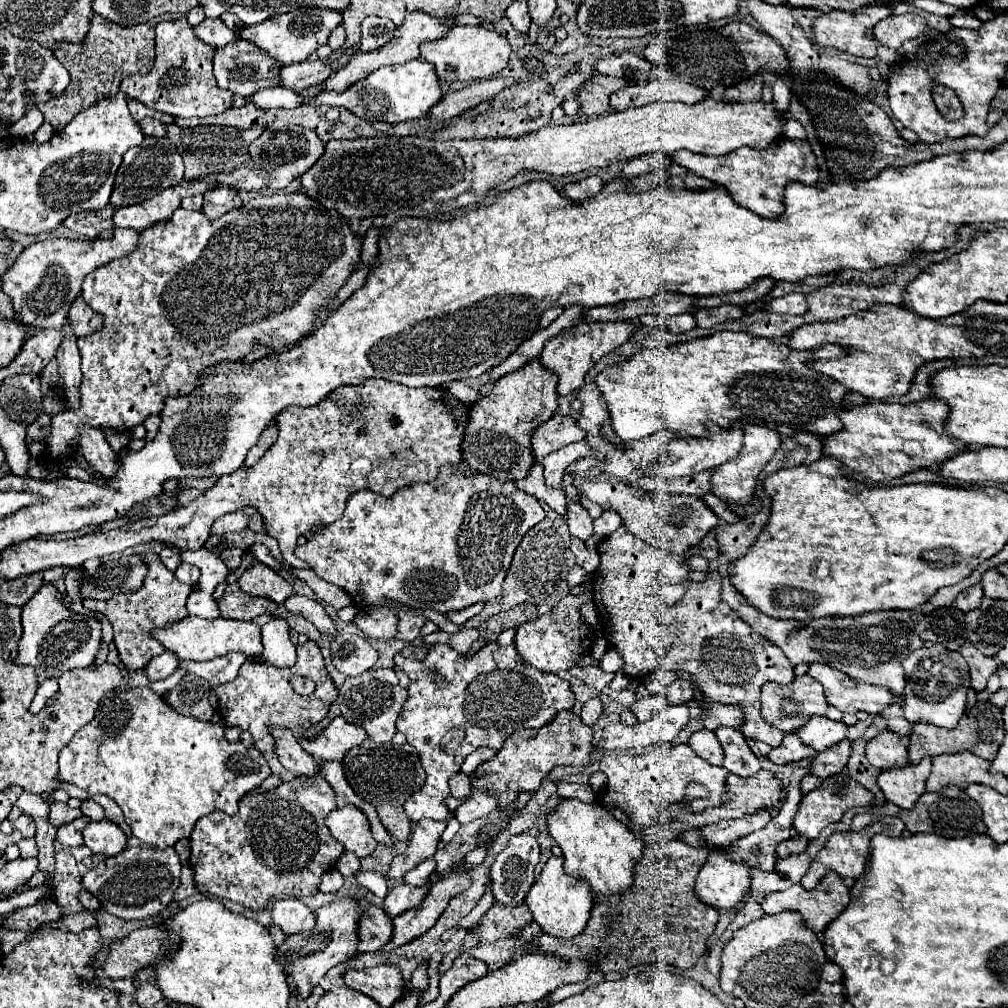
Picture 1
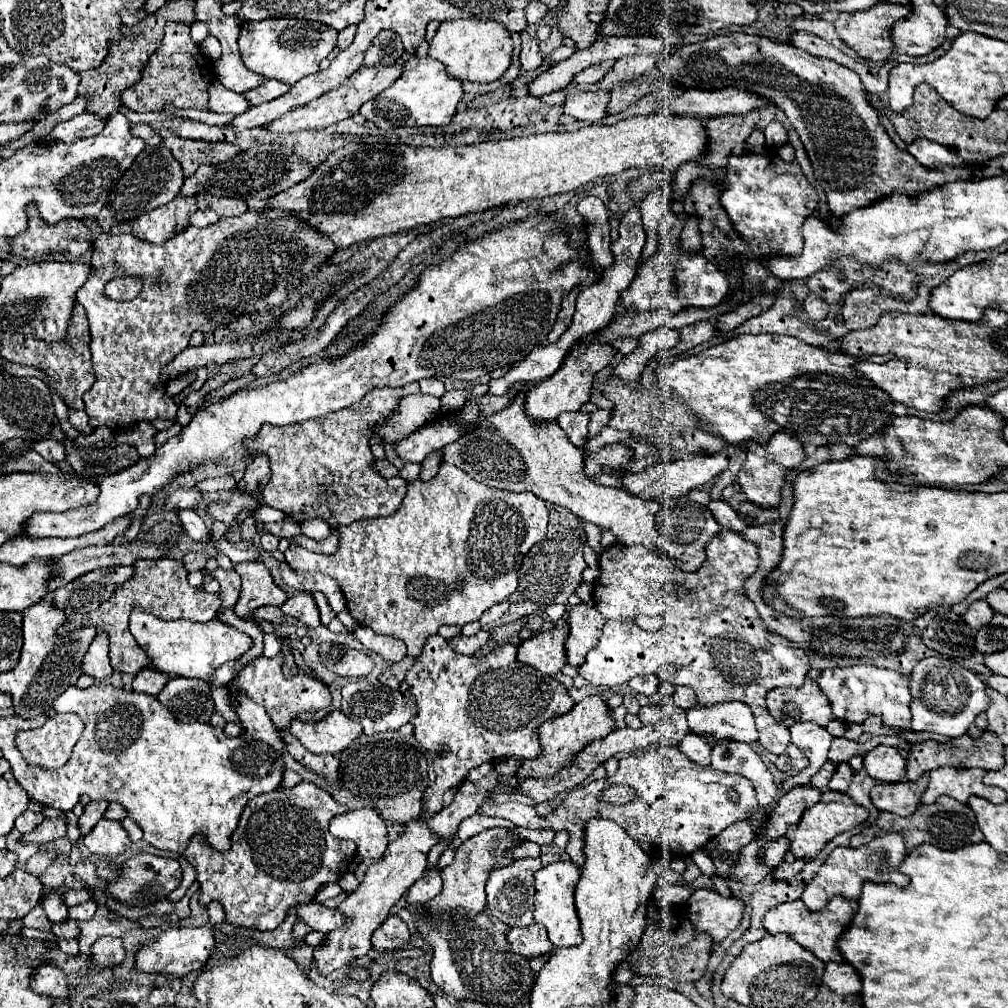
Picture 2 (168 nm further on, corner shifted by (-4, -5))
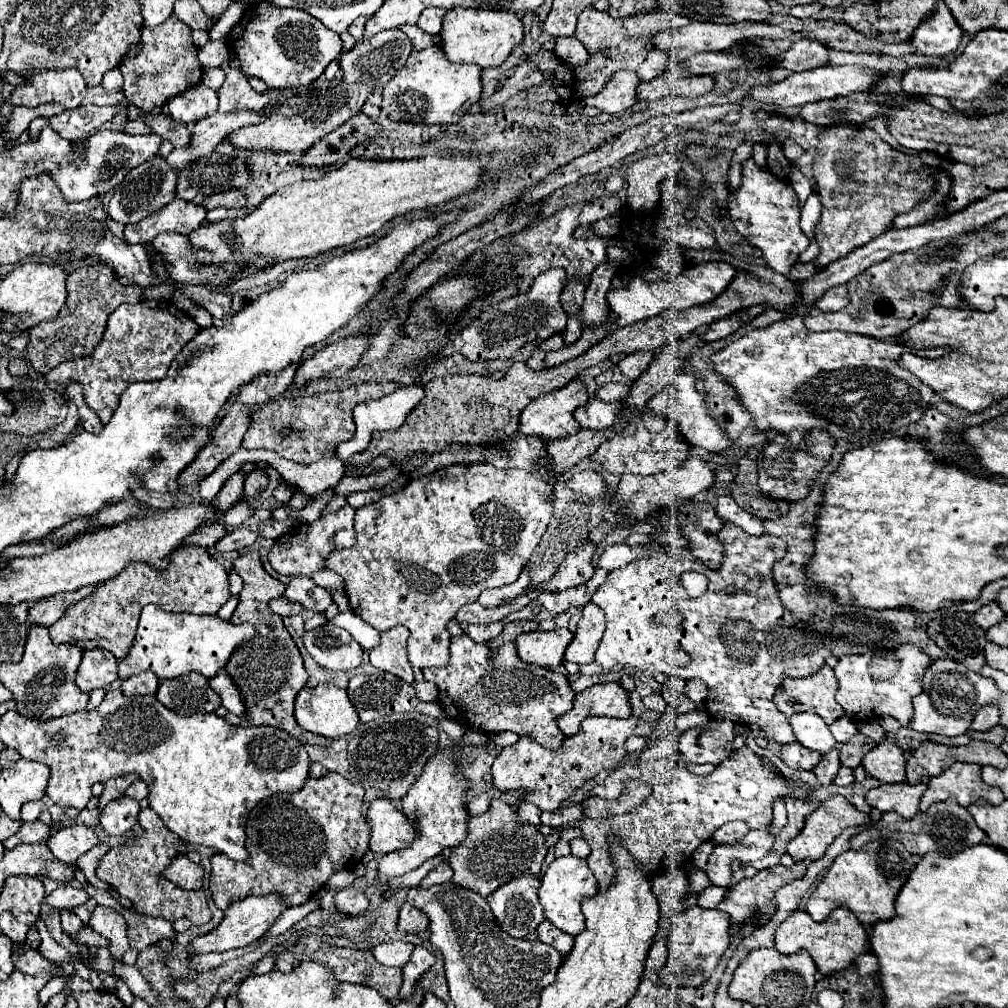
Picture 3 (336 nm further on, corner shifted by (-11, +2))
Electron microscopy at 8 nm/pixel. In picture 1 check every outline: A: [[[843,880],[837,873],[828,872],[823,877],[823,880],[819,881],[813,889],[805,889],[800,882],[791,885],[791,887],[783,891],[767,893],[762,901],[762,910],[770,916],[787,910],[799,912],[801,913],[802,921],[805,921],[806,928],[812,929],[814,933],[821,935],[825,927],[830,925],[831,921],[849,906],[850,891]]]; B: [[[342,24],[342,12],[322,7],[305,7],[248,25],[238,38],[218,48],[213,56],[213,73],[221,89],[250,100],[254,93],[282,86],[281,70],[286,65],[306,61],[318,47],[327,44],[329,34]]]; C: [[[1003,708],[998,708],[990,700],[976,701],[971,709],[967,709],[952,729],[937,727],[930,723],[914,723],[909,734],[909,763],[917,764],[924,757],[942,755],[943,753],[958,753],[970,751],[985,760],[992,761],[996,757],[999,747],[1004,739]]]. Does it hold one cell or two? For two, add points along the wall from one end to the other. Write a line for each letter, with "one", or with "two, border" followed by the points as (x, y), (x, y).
A: one
B: two, border (238, 37), (241, 36), (254, 43), (280, 64), (284, 65)
C: one

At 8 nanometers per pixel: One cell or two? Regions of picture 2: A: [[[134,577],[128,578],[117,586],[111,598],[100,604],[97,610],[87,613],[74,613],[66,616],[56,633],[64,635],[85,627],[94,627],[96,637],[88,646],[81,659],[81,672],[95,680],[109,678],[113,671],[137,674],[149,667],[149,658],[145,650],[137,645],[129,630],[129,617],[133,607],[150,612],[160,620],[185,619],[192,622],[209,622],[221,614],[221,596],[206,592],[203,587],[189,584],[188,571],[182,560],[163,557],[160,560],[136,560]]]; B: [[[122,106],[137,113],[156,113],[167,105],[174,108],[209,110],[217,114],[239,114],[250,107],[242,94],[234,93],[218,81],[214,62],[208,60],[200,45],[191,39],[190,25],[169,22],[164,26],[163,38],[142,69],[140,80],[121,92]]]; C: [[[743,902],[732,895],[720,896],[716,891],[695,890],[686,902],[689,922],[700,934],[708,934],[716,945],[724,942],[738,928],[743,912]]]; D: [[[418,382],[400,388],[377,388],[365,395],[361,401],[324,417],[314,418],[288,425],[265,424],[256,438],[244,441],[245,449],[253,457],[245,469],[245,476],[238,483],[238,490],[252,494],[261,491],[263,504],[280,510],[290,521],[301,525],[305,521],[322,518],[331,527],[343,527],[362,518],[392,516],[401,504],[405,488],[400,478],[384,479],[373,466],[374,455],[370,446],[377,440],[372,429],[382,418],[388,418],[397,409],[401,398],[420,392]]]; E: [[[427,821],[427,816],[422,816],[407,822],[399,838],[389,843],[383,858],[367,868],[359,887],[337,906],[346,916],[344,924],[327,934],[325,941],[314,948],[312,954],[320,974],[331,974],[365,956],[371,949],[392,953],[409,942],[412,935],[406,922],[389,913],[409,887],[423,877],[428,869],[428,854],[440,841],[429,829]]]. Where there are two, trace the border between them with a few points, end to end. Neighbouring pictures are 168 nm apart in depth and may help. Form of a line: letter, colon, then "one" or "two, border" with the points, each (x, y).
A: two, border (96, 635), (103, 632), (107, 636), (107, 653), (113, 670)
B: two, border (215, 76), (207, 85), (208, 109)
C: one
D: two, border (253, 458), (262, 454), (268, 460), (270, 476), (261, 490)
E: two, border (390, 915), (372, 934), (371, 943), (373, 948)

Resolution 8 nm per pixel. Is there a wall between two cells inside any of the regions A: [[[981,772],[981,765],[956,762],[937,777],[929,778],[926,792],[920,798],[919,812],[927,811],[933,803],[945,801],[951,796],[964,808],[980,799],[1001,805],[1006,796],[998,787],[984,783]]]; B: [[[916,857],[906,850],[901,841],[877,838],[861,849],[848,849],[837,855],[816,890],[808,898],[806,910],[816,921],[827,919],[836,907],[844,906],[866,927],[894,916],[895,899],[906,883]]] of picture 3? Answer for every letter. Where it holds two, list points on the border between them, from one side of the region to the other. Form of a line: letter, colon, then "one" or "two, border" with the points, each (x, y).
A: one
B: one

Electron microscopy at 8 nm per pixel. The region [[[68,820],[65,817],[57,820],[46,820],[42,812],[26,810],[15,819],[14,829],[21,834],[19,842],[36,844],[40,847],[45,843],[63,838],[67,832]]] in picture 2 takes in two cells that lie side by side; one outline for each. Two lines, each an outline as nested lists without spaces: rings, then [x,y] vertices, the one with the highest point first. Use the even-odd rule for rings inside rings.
[[[26,810],[15,819],[14,829],[19,830],[21,835],[28,834],[28,832],[36,830],[43,820],[46,820],[46,818],[43,817],[42,812]]]
[[[65,817],[58,818],[57,820],[43,820],[36,830],[21,835],[19,842],[36,844],[36,846],[40,847],[45,845],[45,843],[63,838],[67,832],[67,826],[68,820]]]

